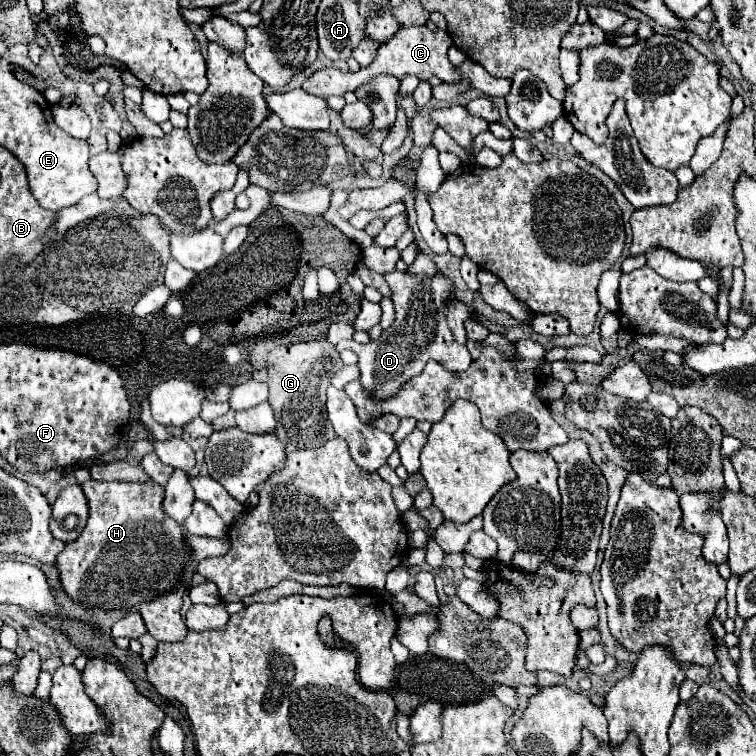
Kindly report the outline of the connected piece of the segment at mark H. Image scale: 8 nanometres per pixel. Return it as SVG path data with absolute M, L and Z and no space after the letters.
M87 480L81 488L89 500L89 520L85 532L81 532L75 542L69 542L55 560L65 592L85 606L113 610L139 608L141 602L151 600L157 592L165 592L165 588L171 588L179 580L179 572L185 566L185 548L181 548L181 536L185 534L179 524L173 524L173 520L161 512L163 486L153 480L145 484Z

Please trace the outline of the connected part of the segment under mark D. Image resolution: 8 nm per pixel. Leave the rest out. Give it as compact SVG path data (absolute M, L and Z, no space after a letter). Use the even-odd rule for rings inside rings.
M393 270L391 274L385 274L385 280L391 288L391 300L395 306L395 322L391 324L391 328L387 328L379 340L371 340L369 344L357 344L353 339L338 343L335 348L338 352L342 352L346 348L353 350L359 356L359 368L361 368L361 386L363 390L371 396L371 398L393 398L399 394L399 390L403 388L403 384L407 384L411 378L419 376L425 368L425 364L429 360L437 360L443 368L453 370L453 372L463 372L469 368L471 364L471 354L465 348L465 320L469 318L471 306L463 304L461 300L453 300L449 302L449 294L453 294L453 282L443 276L437 274L435 280L417 280L413 276L409 276L407 272L397 272Z

